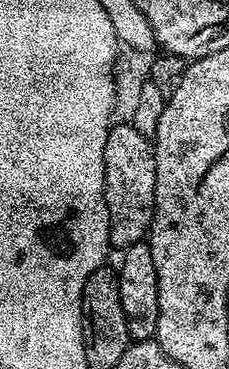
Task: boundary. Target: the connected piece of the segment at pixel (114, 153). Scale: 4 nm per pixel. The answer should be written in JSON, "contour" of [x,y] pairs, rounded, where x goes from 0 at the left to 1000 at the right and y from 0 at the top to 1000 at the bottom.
{"contour":[[[502,333],[454,396],[454,526],[480,583],[480,659],[546,678],[642,648],[672,588],[681,428],[672,393],[581,333]]]}

